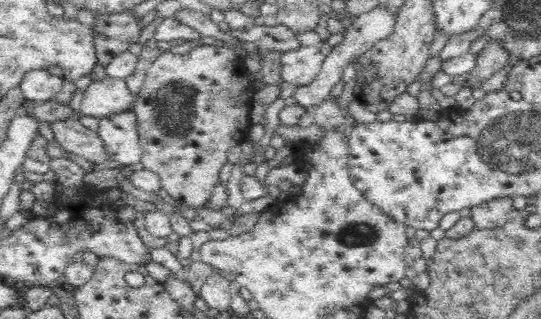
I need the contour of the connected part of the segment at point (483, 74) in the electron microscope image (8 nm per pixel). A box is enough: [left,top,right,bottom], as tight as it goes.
[460,42,507,88]

